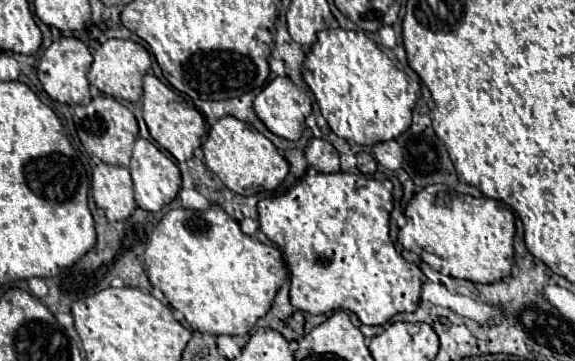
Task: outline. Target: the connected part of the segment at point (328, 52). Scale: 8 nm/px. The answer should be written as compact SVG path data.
M324 29L302 63L302 77L312 89L330 129L350 145L374 145L396 139L412 123L416 91L410 79L364 31Z

